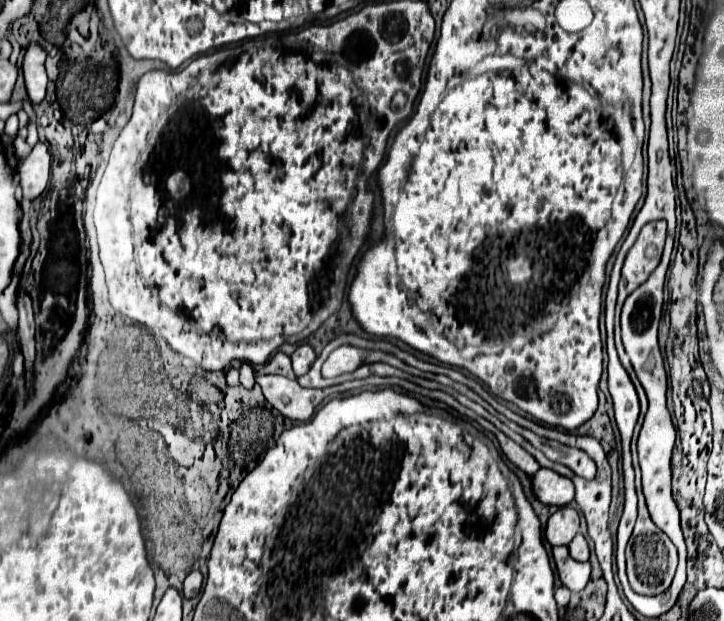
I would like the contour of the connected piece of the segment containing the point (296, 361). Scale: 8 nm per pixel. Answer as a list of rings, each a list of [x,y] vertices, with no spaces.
[[[298,345],[298,349],[292,353],[292,367],[296,375],[304,375],[308,373],[308,369],[312,367],[312,363],[316,361],[316,353],[310,345]]]

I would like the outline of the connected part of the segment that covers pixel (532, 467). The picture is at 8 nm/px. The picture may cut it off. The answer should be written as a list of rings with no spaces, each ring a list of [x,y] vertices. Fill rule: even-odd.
[[[506,441],[506,445],[500,445],[502,447],[502,451],[506,453],[506,457],[518,467],[518,469],[522,469],[522,471],[526,471],[528,475],[534,475],[538,469],[540,469],[540,465],[538,465],[538,461],[522,447],[522,445],[518,445],[516,441]]]

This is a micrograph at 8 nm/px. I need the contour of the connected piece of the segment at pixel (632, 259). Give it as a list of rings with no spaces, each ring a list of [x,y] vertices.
[[[652,221],[646,223],[628,251],[622,267],[622,277],[618,285],[618,303],[616,311],[620,311],[624,299],[640,287],[648,275],[658,267],[660,257],[662,257],[662,247],[664,247],[664,237],[666,237],[666,221]]]

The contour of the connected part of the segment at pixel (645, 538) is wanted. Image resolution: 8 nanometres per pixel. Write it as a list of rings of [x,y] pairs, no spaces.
[[[638,517],[632,539],[626,549],[626,563],[628,563],[628,581],[634,593],[654,597],[670,587],[670,581],[678,567],[678,551],[674,543],[654,525],[650,517]]]

